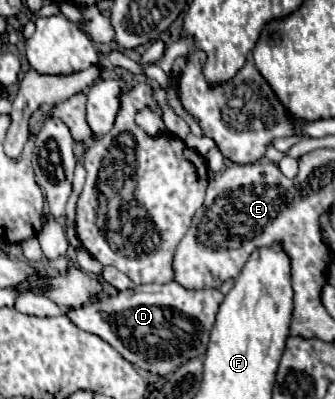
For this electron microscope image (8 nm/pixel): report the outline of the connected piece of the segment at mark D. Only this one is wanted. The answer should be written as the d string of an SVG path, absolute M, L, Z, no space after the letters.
M177 282L143 284L137 286L137 290L93 300L77 310L71 308L67 310L67 316L81 330L109 342L133 366L165 376L189 358L205 354L221 302L223 294L219 290L187 290Z

